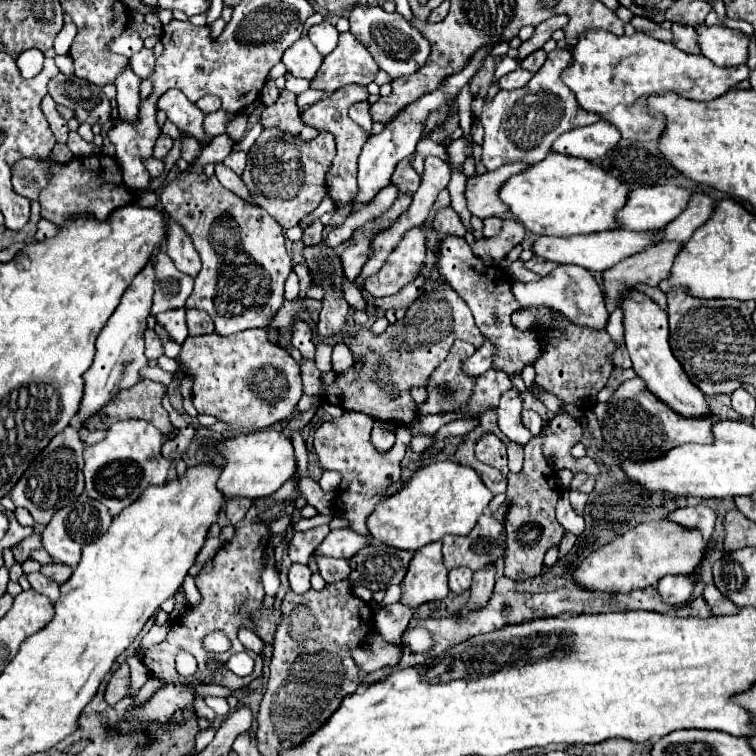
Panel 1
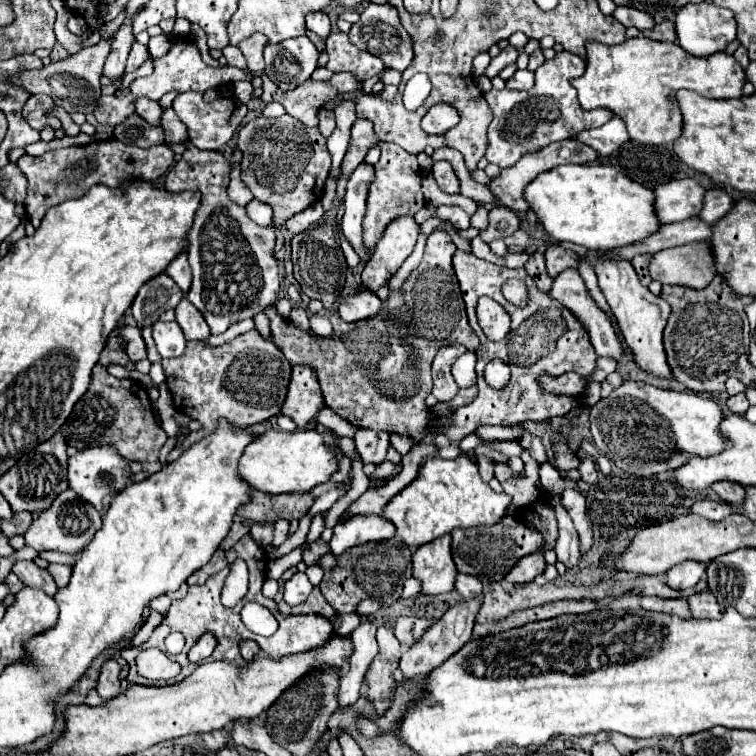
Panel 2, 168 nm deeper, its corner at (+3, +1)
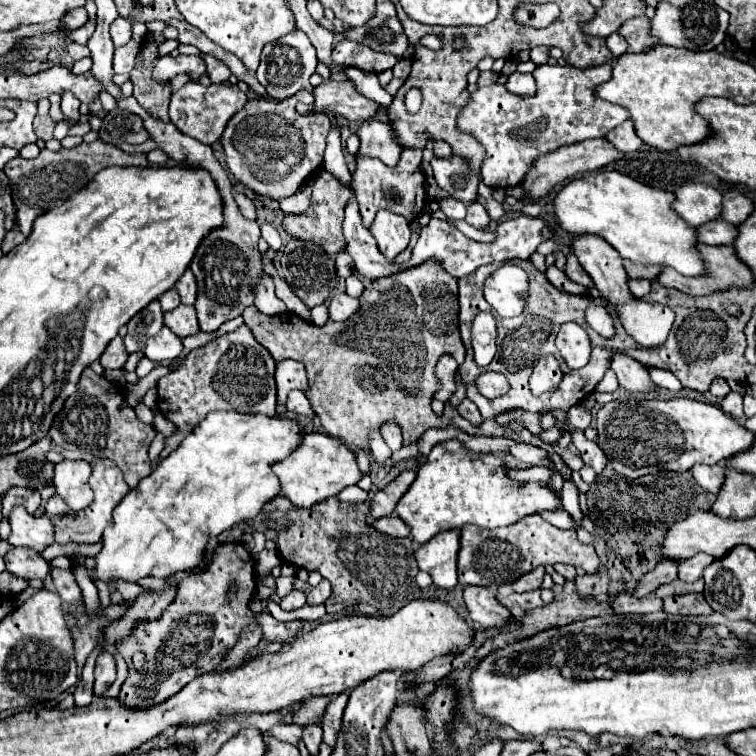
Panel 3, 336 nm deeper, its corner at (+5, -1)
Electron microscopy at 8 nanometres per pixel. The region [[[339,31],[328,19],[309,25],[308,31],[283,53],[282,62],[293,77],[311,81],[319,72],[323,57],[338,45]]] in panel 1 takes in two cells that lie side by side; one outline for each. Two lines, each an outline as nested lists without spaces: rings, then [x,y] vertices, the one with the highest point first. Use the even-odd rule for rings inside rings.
[[[328,19],[323,20],[322,23],[309,25],[306,34],[309,41],[311,41],[314,48],[317,48],[322,57],[329,55],[331,51],[335,50],[340,35],[335,24],[332,24]]]
[[[307,34],[289,46],[283,53],[282,62],[293,77],[311,81],[319,72],[323,57],[309,41]]]

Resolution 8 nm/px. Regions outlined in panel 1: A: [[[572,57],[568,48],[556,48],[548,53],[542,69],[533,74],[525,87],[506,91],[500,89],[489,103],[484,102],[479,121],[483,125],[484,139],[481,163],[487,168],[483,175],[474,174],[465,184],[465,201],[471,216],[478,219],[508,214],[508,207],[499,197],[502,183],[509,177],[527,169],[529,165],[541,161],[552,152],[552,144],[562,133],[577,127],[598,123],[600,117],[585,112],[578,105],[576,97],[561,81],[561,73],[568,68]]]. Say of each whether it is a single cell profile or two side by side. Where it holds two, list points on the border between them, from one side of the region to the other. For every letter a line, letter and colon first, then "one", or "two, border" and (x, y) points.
A: two, border (529, 164), (515, 161), (502, 164), (488, 172)

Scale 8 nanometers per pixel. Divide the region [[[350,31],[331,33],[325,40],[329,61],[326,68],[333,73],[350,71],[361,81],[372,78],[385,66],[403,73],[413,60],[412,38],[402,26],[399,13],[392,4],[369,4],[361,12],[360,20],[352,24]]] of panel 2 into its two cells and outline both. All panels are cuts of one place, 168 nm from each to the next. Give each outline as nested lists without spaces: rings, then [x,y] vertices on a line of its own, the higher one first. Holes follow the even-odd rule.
[[[369,4],[361,12],[360,20],[352,24],[348,37],[350,42],[358,49],[369,52],[373,56],[378,56],[390,69],[403,73],[413,60],[413,42],[412,38],[402,26],[399,13],[392,4]]]
[[[331,33],[325,43],[329,56],[326,68],[333,73],[350,71],[361,81],[365,81],[385,67],[381,58],[354,46],[347,33]]]

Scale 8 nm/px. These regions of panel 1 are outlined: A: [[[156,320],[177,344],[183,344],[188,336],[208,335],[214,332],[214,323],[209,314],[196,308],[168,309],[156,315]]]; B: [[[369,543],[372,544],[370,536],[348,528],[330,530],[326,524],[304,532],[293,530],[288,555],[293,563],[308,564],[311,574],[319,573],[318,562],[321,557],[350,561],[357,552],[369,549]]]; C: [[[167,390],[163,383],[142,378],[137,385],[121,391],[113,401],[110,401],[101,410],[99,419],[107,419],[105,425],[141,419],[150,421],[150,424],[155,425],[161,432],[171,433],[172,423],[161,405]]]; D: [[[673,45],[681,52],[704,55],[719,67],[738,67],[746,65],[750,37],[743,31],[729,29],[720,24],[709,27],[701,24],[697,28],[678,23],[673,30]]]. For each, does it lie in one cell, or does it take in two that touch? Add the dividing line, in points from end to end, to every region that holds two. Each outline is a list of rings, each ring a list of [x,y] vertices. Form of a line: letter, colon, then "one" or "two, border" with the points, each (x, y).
A: two, border (186, 308), (185, 324), (189, 335)
B: two, border (330, 530), (309, 555), (308, 563)
C: one
D: two, border (696, 28), (697, 46), (701, 53)

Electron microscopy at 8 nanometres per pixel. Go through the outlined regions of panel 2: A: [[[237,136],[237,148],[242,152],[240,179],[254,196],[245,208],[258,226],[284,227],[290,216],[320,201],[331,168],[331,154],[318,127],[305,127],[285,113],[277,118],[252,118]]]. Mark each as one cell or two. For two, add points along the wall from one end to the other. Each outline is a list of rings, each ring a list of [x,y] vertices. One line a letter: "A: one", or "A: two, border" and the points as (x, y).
A: two, border (254, 199), (265, 202), (271, 207), (273, 225)

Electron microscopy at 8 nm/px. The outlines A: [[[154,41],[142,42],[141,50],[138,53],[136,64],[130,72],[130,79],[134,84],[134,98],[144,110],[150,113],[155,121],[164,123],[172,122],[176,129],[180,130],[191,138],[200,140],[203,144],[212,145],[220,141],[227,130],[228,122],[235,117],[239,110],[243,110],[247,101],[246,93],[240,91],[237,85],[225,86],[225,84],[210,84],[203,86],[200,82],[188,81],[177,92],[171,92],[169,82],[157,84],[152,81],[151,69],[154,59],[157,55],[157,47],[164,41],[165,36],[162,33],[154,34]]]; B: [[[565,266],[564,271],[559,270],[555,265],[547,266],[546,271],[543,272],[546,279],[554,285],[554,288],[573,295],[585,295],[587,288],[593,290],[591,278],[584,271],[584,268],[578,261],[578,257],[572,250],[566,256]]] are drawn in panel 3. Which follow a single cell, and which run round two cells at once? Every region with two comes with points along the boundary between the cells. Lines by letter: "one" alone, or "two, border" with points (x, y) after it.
A: two, border (173, 93), (168, 103), (170, 121)
B: two, border (563, 271), (570, 279), (587, 287)

